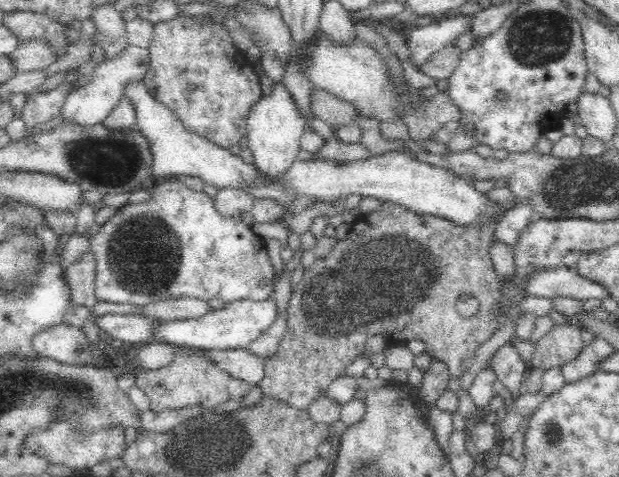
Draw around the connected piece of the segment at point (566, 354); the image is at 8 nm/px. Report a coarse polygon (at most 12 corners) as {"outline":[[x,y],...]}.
{"outline":[[556,325],[535,343],[529,368],[551,369],[583,351],[582,329]]}

